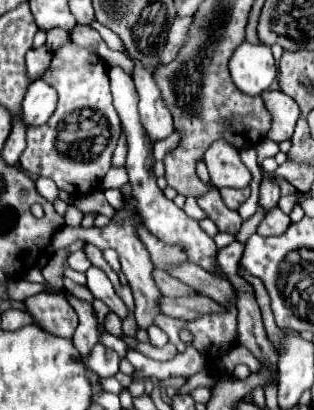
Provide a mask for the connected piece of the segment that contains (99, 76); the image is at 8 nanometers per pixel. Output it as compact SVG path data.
M69 42L53 54L43 80L57 90L59 102L45 124L27 126L27 148L19 162L25 172L51 178L71 198L79 198L101 184L121 136L119 116L111 102L107 66L99 56Z

